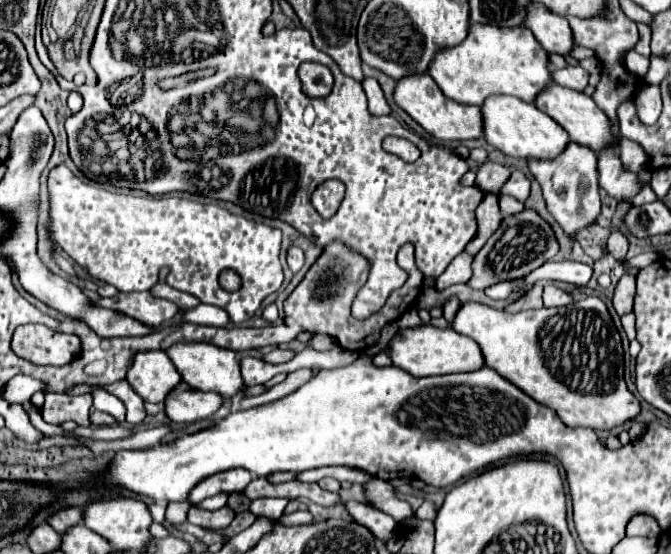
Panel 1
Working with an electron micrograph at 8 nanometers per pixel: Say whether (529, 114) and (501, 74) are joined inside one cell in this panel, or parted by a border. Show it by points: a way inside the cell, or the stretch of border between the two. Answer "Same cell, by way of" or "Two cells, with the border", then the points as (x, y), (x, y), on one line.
Two cells, with the border (480, 107), (483, 105), (485, 98), (488, 98), (490, 95), (499, 94), (516, 96), (517, 98), (524, 100), (525, 102), (534, 103)

